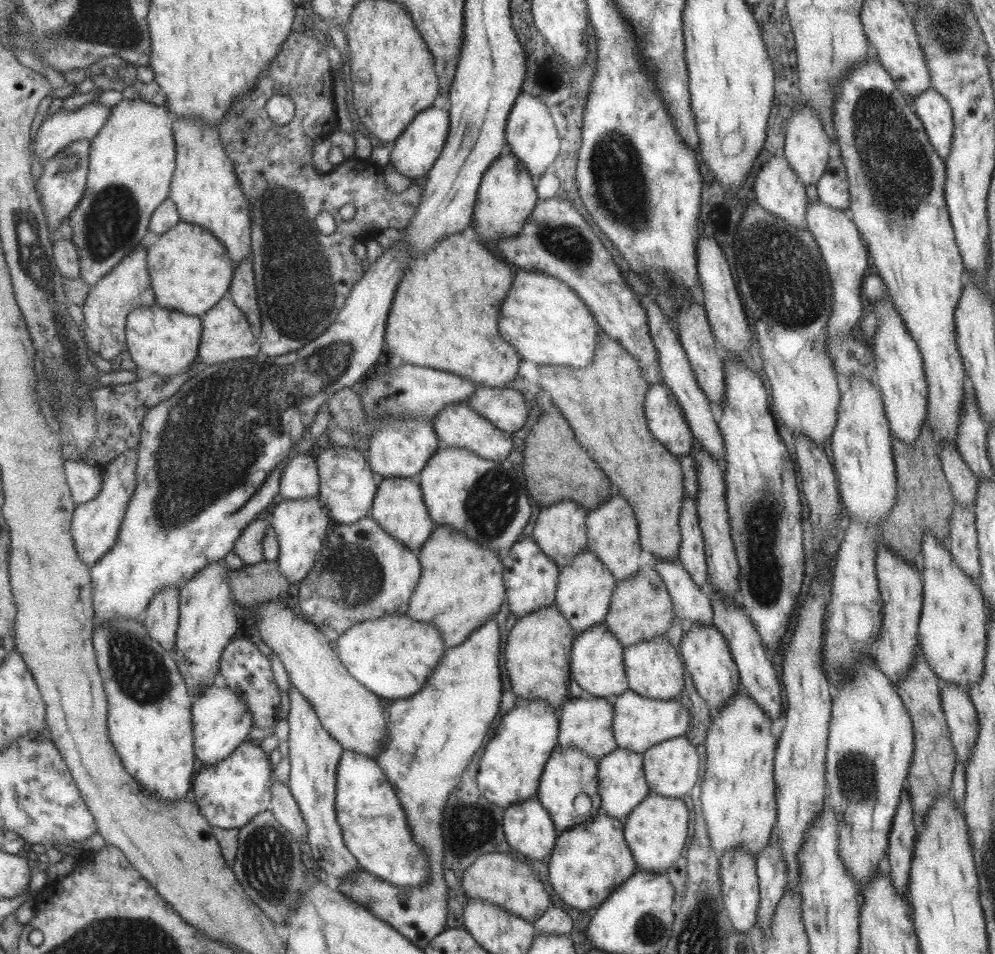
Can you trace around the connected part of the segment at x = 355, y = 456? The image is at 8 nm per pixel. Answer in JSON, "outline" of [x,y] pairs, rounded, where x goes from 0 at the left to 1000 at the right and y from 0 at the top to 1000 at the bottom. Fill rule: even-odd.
{"outline":[[[330,466],[318,479],[318,487],[321,502],[319,526],[328,532],[335,549],[353,549],[367,542],[368,534],[374,530],[381,501],[372,492],[364,474],[355,469]]]}

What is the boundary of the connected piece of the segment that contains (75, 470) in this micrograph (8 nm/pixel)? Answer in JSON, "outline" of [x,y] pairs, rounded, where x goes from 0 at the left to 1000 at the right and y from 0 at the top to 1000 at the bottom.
{"outline":[[[65,481],[63,493],[72,526],[76,529],[93,524],[102,514],[102,491]]]}

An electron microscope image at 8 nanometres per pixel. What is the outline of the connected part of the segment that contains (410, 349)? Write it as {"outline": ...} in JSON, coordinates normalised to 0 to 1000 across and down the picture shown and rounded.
{"outline":[[[465,243],[446,247],[432,261],[415,267],[398,298],[393,321],[387,336],[387,361],[391,375],[416,384],[451,390],[483,406],[508,406],[520,390],[524,374],[499,348],[502,322],[515,297],[517,281],[497,270],[488,259],[477,252],[469,252]]]}

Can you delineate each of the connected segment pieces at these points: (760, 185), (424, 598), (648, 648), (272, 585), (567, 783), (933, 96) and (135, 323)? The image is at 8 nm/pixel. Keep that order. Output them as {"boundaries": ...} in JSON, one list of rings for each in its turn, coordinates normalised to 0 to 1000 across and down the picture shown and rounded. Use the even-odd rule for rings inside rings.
{"boundaries":[[[[777,164],[765,173],[757,188],[756,200],[758,210],[761,210],[765,218],[798,238],[810,239],[808,226],[812,209],[809,206],[808,193],[802,188],[787,164]]],[[[437,549],[431,564],[421,574],[420,588],[422,605],[410,631],[409,646],[425,653],[433,653],[440,658],[443,671],[449,678],[463,675],[489,649],[496,647],[504,631],[509,627],[509,616],[505,607],[505,587],[499,578],[484,573],[470,565],[463,557],[455,552]]],[[[669,665],[628,678],[625,681],[625,691],[631,722],[656,734],[681,732],[686,721],[686,696],[682,694],[680,686],[680,681],[671,673]]],[[[262,588],[245,592],[239,599],[229,599],[232,623],[239,634],[252,636],[265,629],[284,625],[292,611],[281,601],[277,588]]],[[[559,782],[554,792],[549,797],[544,808],[538,836],[552,852],[553,858],[560,873],[572,870],[574,867],[588,862],[600,853],[603,836],[599,829],[600,796],[590,792],[581,784],[564,784]],[[580,832],[589,832],[593,836],[594,845],[588,853],[580,853],[576,846],[576,838]]],[[[934,91],[918,102],[917,110],[928,131],[932,147],[949,168],[954,161],[958,138],[954,108],[938,91]]],[[[154,318],[130,326],[125,344],[126,366],[142,392],[158,392],[162,396],[182,392],[190,388],[199,375],[199,363],[203,347],[201,332],[187,330]]]]}

